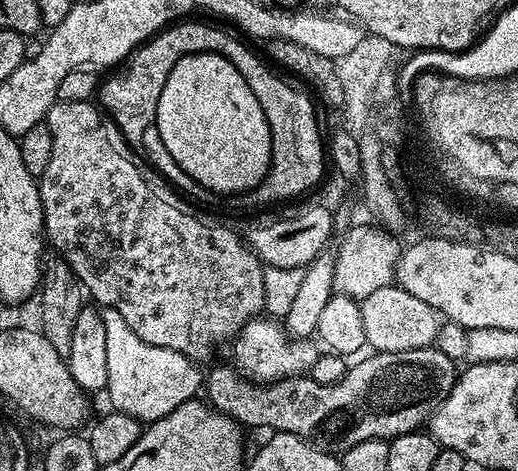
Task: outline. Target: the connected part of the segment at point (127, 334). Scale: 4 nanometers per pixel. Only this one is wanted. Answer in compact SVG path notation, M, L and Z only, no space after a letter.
M107 307L100 312L106 330L108 385L105 391L112 403L112 410L127 413L148 425L155 420L161 420L179 405L198 396L204 384L204 374L198 364L177 350L163 349L162 346L143 341L115 309Z

